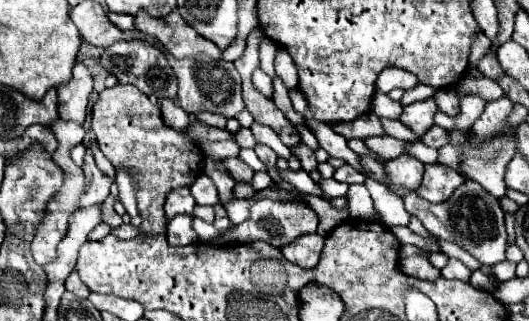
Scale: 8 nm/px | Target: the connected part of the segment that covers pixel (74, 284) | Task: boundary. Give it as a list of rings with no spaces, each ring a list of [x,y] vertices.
[[[71,272],[68,280],[66,280],[66,290],[76,294],[78,298],[88,298],[88,294],[90,294],[90,290],[86,290],[86,286],[82,284],[82,280],[78,278],[76,272]]]

